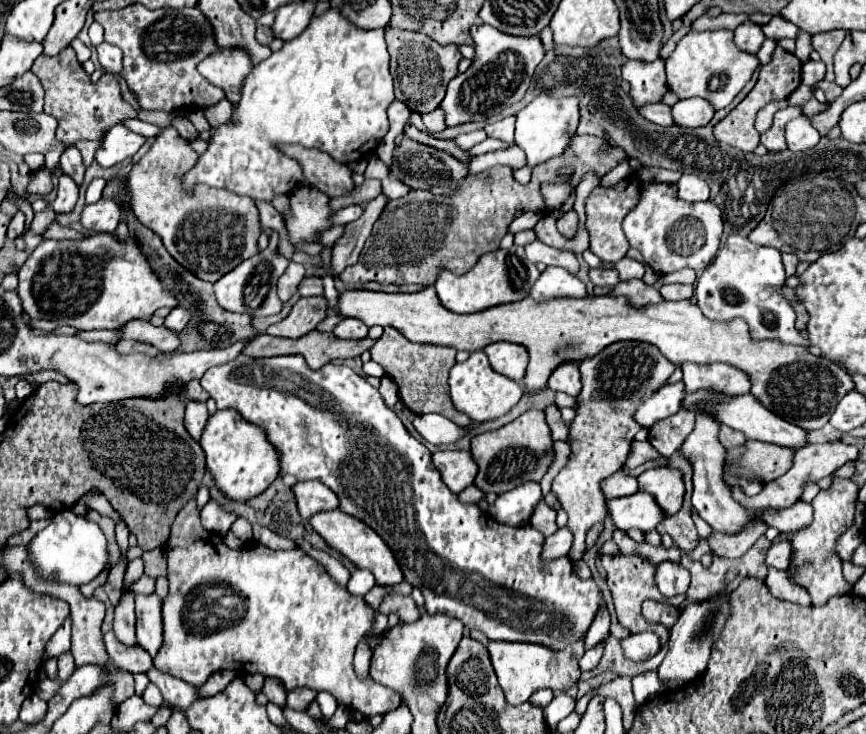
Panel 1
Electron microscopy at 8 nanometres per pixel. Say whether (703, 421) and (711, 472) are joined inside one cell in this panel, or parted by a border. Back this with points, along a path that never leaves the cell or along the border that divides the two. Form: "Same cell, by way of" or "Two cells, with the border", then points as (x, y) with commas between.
Same cell, by way of (713, 450)

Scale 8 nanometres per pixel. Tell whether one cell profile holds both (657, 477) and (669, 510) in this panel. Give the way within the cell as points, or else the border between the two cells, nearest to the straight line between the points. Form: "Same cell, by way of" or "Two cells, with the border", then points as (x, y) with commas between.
Same cell, by way of (666, 505)

